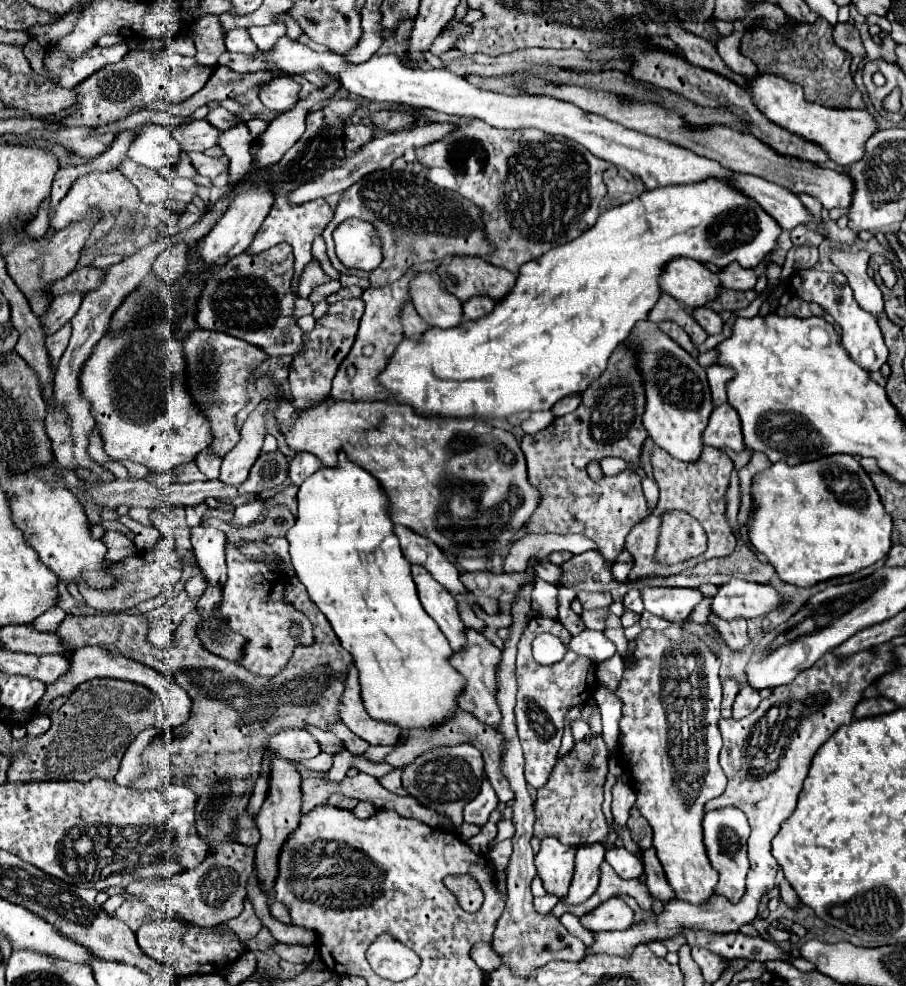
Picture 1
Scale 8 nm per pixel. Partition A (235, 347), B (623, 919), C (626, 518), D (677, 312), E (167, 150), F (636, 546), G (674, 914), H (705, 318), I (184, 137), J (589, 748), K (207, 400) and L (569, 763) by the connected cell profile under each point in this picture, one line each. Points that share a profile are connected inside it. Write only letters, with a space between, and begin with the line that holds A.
A K
B
C
D
E
F
G
H
I
J L

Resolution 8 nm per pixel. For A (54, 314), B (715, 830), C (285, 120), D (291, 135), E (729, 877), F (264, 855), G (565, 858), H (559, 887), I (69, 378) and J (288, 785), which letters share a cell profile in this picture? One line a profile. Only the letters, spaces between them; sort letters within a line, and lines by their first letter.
A
B E
C D
F J
G H
I

